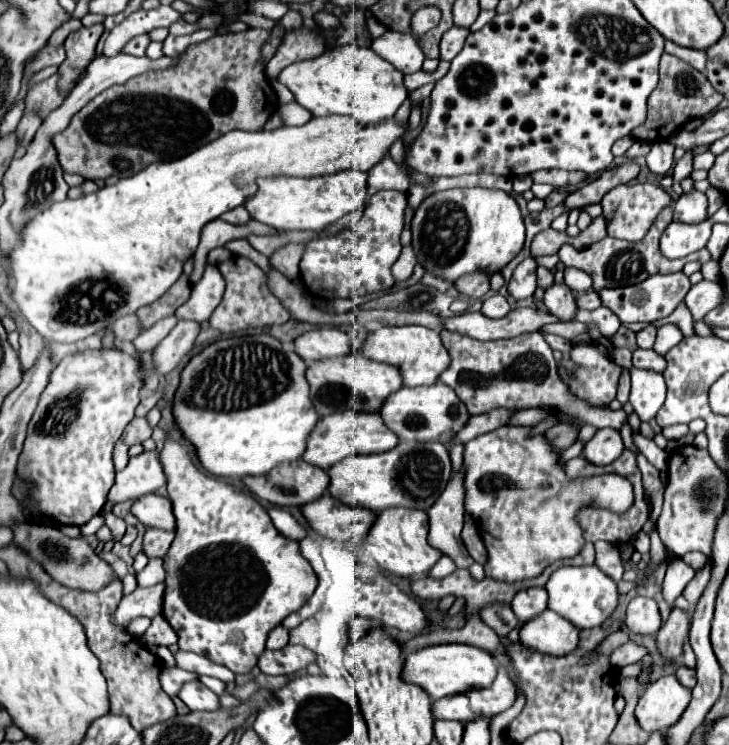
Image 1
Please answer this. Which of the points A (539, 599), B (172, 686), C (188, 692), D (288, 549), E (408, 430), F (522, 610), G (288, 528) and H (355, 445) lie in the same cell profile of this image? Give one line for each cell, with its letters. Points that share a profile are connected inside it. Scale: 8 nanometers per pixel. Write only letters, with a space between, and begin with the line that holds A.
A F
B
C
D
E
G
H

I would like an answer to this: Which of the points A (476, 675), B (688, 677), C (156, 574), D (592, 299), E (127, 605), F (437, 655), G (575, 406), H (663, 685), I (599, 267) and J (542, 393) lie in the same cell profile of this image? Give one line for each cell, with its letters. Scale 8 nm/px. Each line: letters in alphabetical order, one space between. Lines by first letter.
A F
B
C
D
E
G J
H
I

